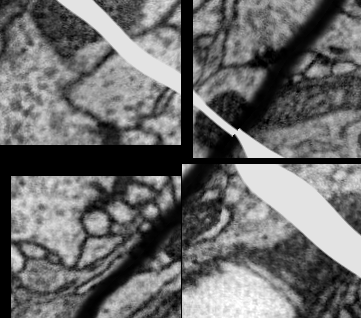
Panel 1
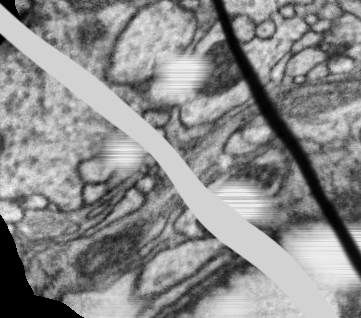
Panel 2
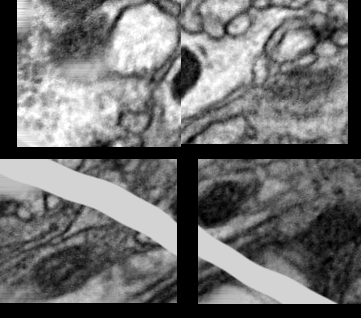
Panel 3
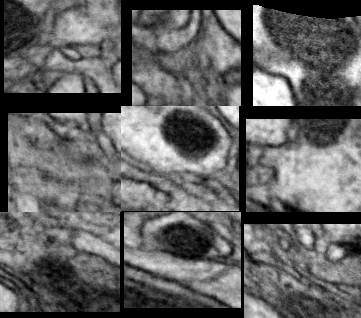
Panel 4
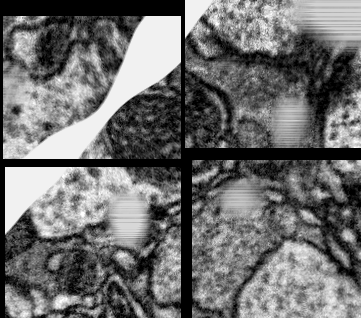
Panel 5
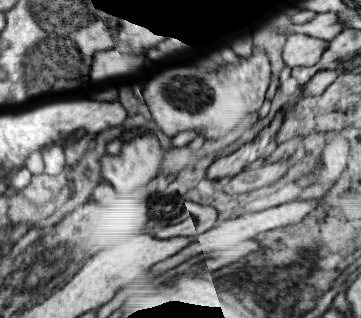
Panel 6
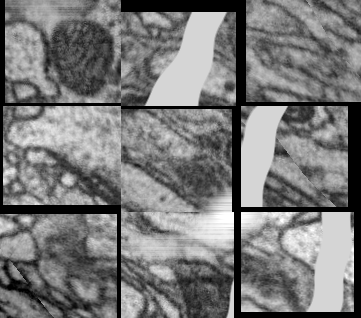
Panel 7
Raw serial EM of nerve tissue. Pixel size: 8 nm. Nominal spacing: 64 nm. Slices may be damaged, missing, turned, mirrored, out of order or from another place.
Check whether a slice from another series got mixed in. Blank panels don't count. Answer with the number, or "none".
5

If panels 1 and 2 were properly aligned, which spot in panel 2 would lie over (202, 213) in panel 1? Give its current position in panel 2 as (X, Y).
(268, 170)

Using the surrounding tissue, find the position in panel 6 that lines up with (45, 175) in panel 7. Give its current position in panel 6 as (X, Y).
(78, 161)

